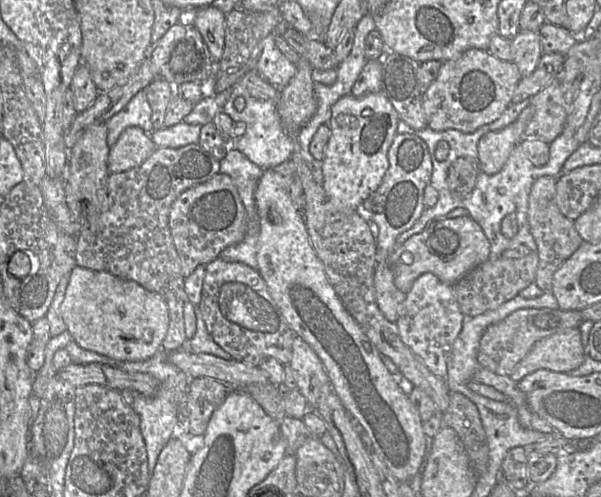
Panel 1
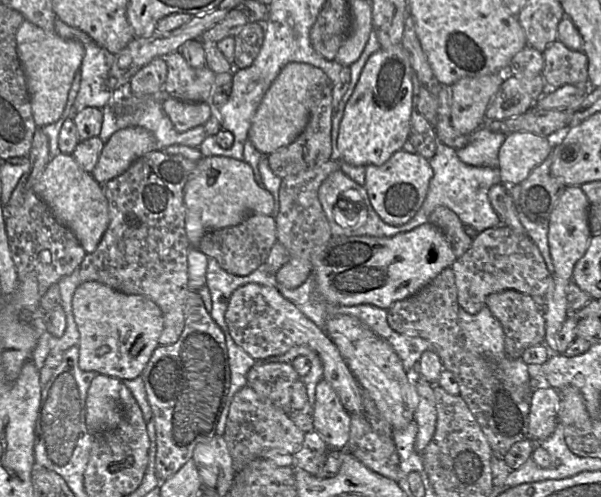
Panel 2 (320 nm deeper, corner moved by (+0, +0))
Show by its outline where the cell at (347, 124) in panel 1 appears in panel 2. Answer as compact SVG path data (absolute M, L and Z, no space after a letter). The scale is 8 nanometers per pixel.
M401 43L387 49L380 48L368 58L340 122L337 137L340 161L354 166L380 166L402 149L410 132L412 71Z

